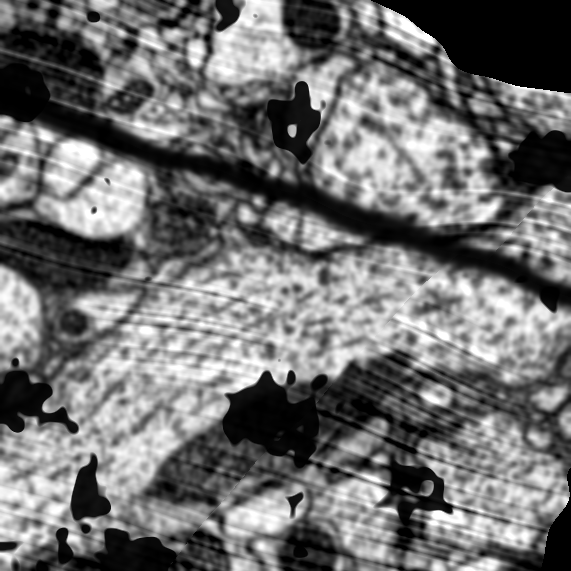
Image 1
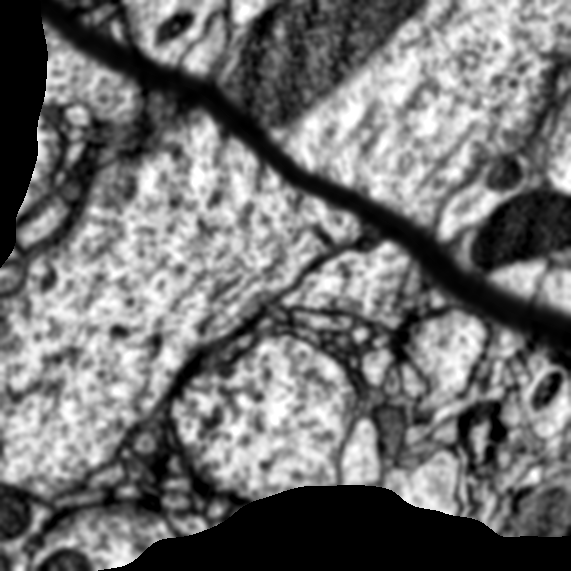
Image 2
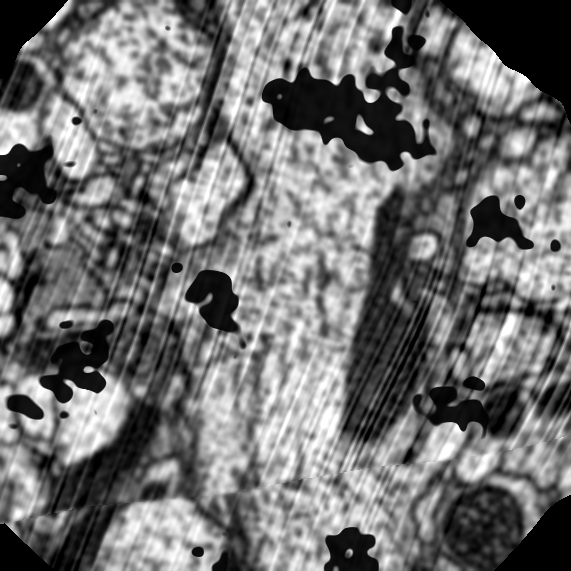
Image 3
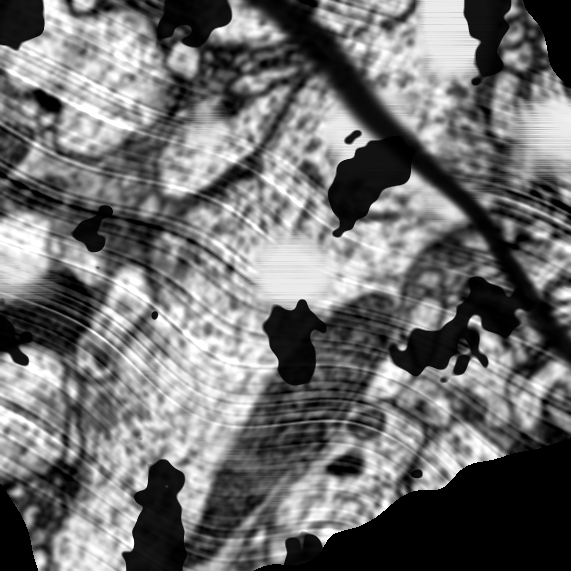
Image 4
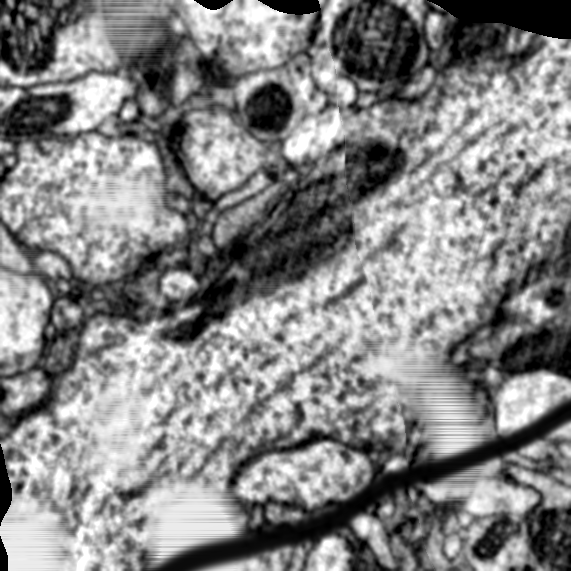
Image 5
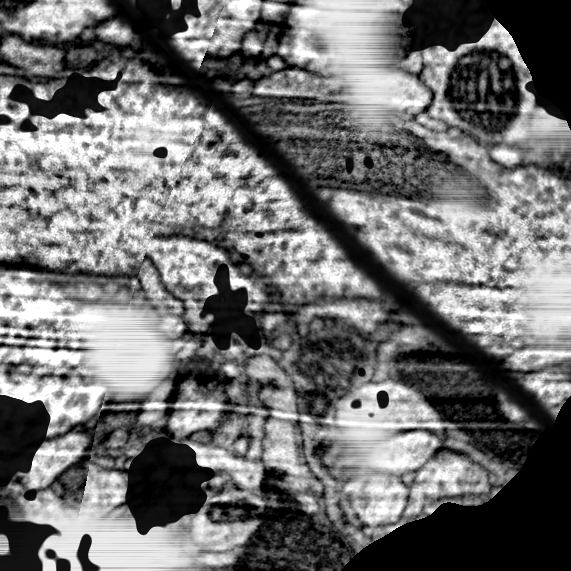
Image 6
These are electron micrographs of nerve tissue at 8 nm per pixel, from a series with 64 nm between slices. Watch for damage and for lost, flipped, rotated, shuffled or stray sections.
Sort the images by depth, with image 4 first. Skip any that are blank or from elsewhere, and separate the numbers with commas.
4, 2, 6, 1, 5, 3

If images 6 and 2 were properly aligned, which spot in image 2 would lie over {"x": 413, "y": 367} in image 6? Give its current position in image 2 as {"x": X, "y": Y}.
{"x": 488, "y": 248}

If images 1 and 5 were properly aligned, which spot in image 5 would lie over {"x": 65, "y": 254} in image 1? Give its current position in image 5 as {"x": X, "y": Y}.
{"x": 562, "y": 359}

